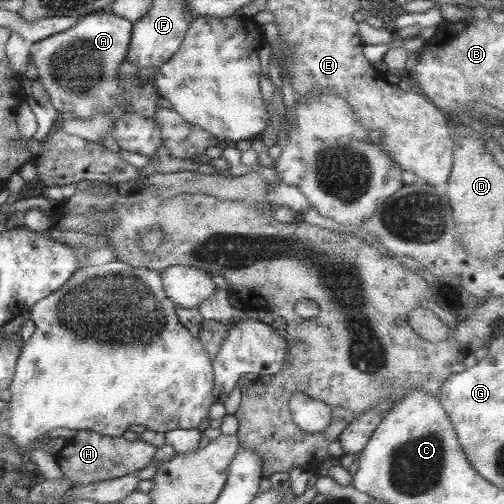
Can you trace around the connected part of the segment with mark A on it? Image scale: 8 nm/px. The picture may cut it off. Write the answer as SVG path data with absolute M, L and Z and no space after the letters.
M93 12L77 18L71 28L29 45L28 56L35 65L39 86L59 114L73 112L74 118L87 119L97 113L110 112L113 105L123 103L124 112L152 118L159 96L151 82L138 86L134 78L125 78L117 71L125 61L131 27L131 22L119 16Z

